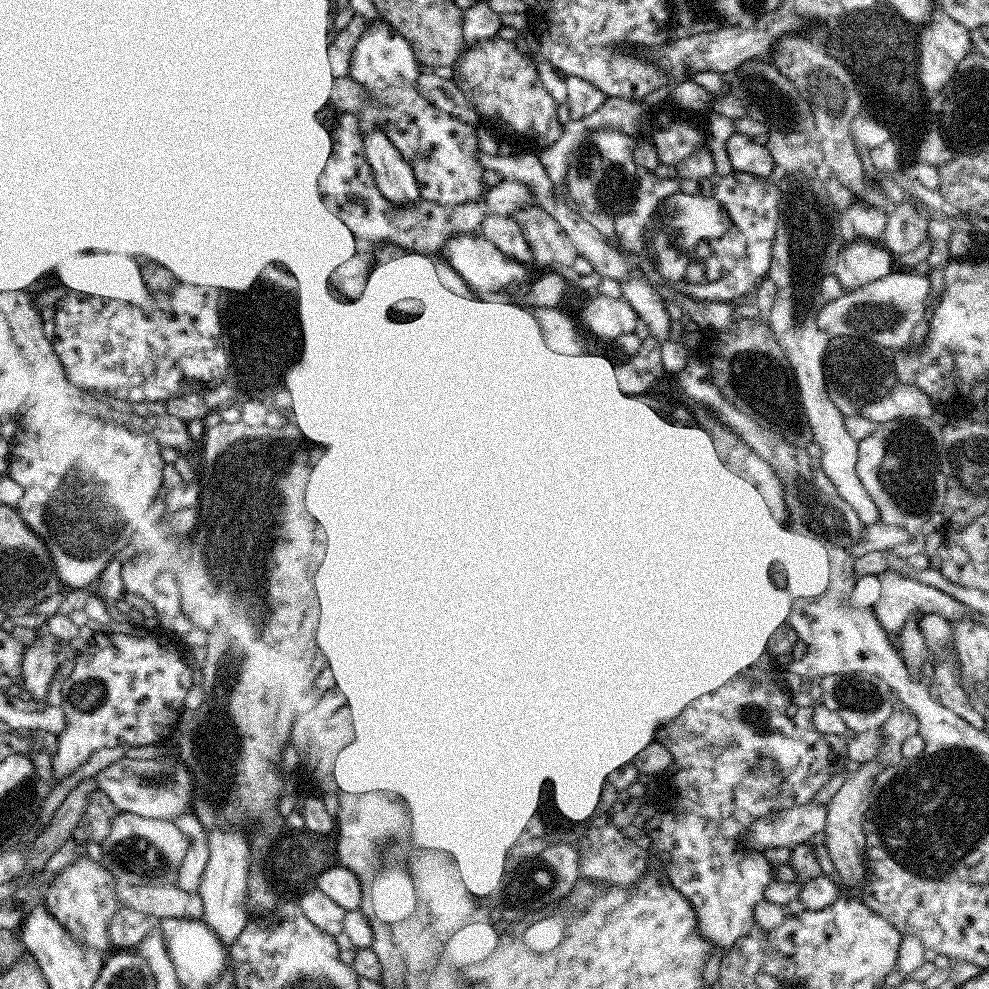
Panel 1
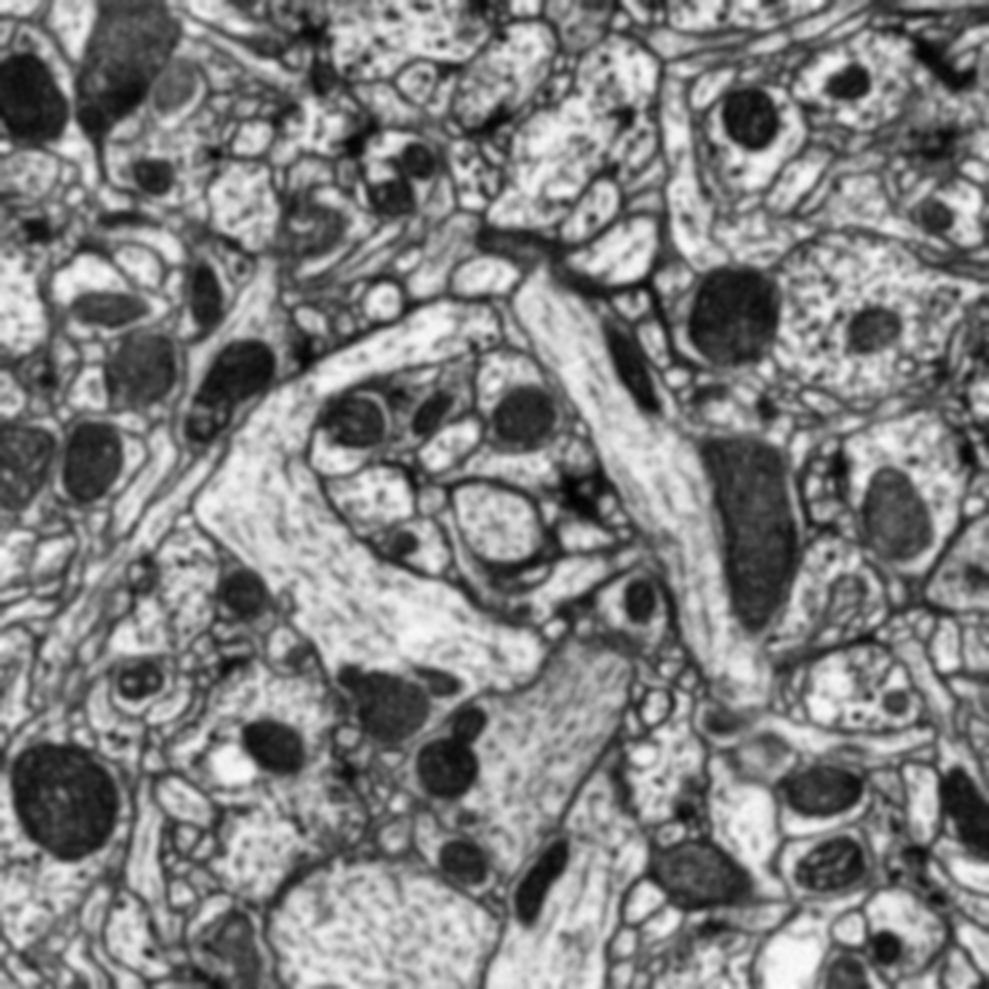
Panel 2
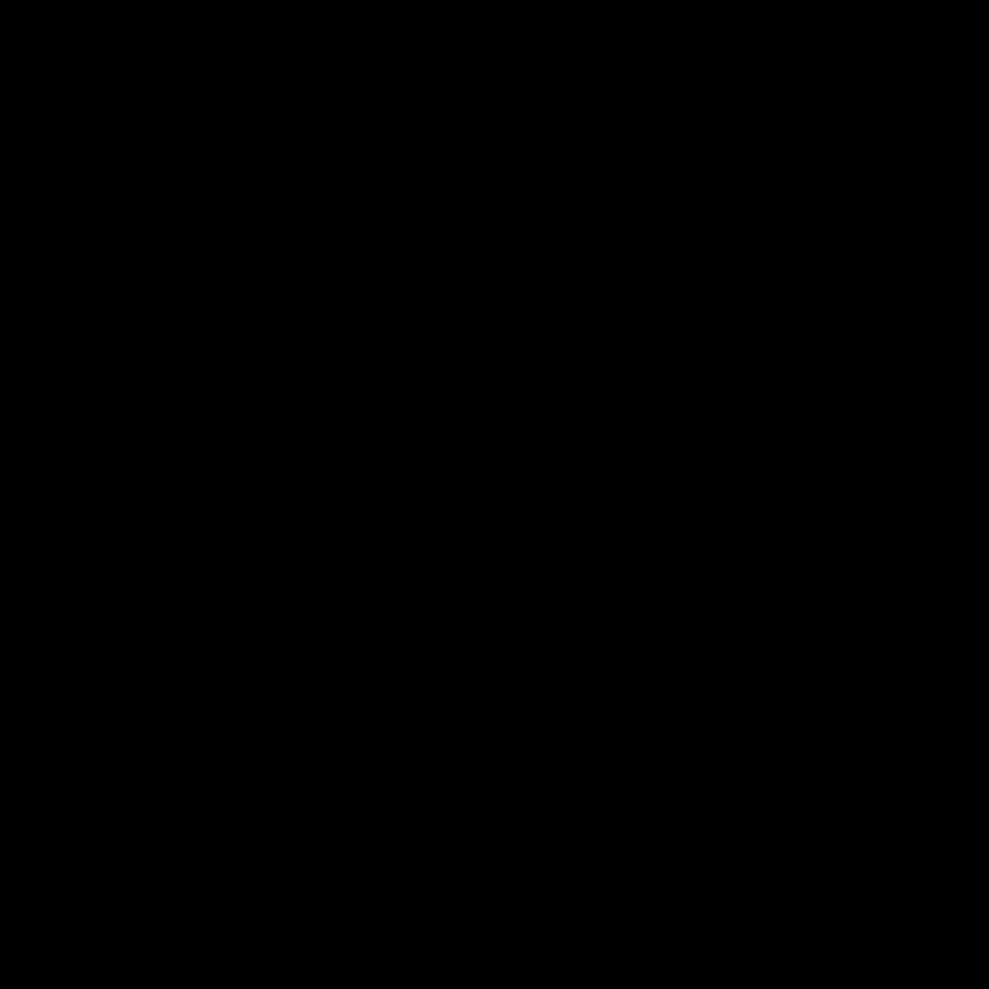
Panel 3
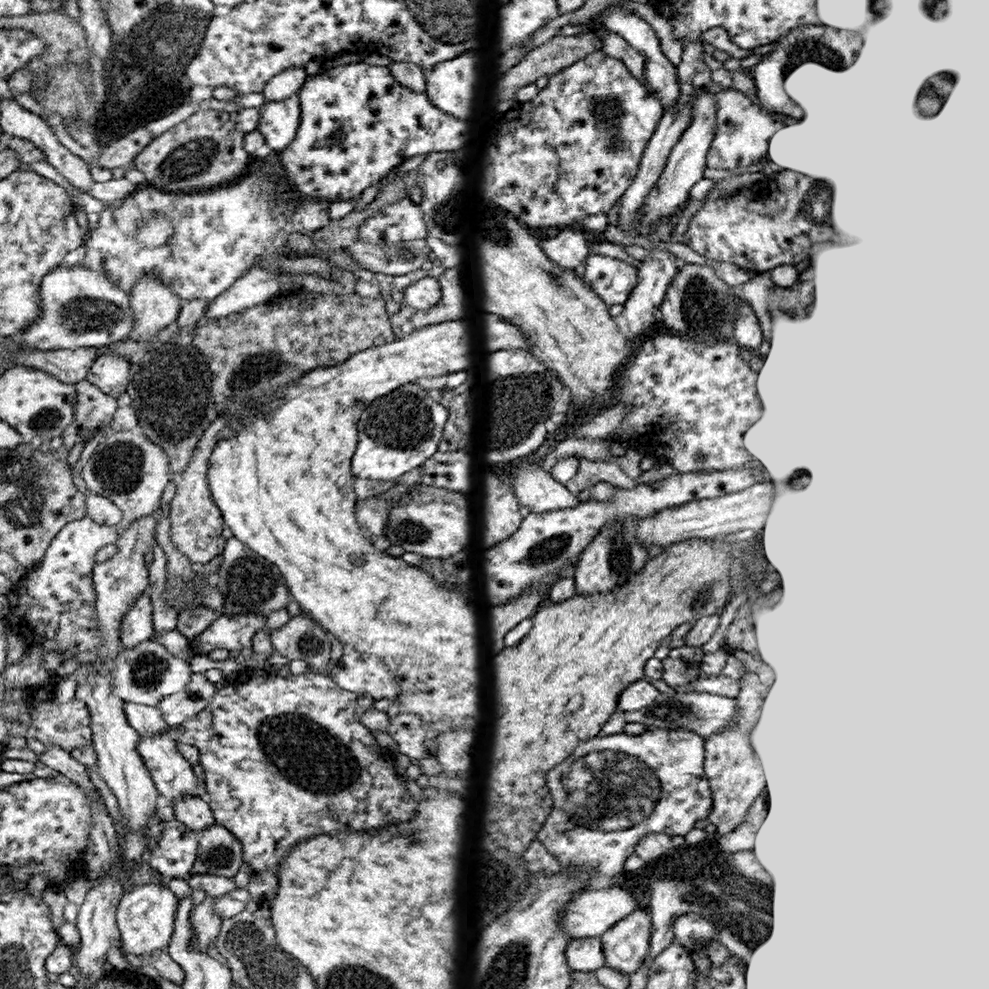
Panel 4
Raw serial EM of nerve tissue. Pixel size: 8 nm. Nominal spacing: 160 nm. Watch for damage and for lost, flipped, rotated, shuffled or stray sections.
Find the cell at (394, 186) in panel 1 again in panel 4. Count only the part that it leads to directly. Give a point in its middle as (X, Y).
(569, 249)

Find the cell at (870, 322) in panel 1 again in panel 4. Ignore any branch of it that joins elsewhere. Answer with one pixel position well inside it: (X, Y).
(83, 308)

